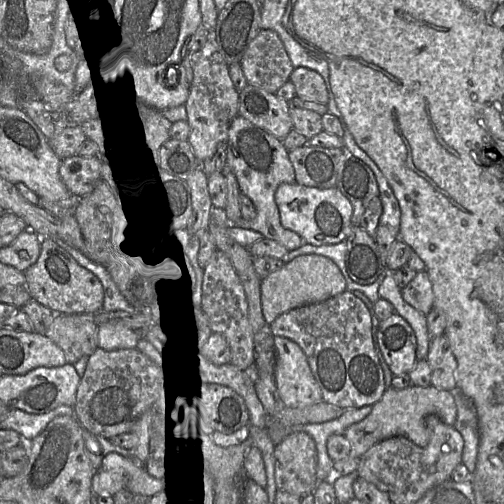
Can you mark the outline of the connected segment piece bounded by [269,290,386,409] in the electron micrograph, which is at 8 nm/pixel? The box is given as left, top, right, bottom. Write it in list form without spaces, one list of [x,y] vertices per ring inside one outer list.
[[[351,291],[291,309],[279,315],[269,326],[274,336],[288,338],[303,350],[320,387],[322,401],[349,409],[373,406],[382,398],[386,386],[374,350],[370,313]]]

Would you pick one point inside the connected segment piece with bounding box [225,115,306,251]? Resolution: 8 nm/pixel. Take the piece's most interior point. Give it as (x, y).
(259, 161)

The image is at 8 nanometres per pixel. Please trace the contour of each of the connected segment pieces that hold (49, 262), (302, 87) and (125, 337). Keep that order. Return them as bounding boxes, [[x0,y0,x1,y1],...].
[[24,237,104,314],[289,67,329,105],[98,320,140,351]]

